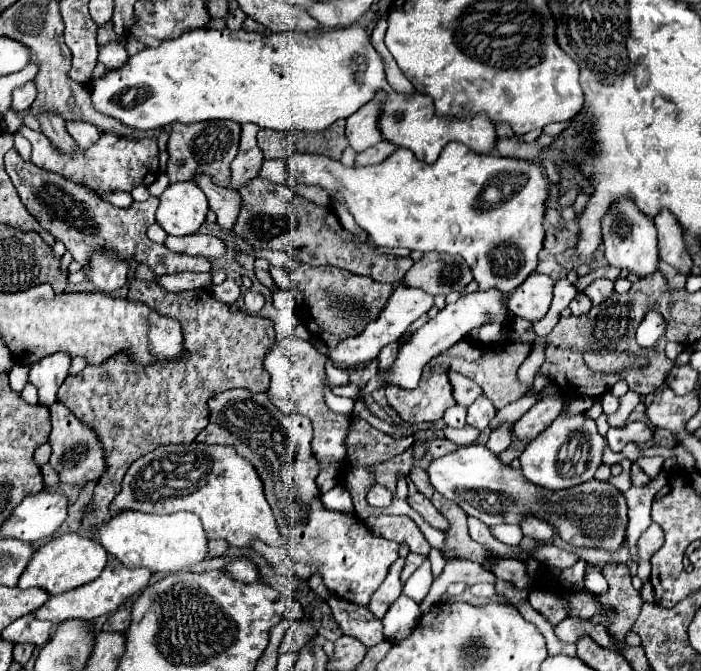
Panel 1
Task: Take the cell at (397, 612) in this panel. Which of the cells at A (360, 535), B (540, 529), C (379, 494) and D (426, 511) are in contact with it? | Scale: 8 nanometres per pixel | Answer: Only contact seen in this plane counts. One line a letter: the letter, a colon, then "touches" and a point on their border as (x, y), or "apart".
A: apart
B: apart
C: apart
D: apart

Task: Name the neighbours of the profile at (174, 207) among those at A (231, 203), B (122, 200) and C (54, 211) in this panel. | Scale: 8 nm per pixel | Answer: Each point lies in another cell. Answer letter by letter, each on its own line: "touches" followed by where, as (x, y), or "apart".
A: touches (202, 192)
B: apart
C: touches (156, 209)

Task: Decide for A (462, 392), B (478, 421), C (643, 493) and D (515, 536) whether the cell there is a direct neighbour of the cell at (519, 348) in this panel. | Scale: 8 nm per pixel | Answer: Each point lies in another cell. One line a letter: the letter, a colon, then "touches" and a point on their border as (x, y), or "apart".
A: touches (468, 378)
B: touches (490, 400)
C: apart
D: apart

